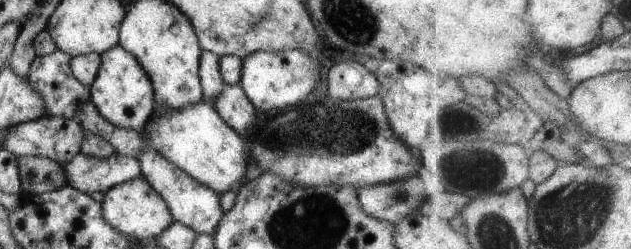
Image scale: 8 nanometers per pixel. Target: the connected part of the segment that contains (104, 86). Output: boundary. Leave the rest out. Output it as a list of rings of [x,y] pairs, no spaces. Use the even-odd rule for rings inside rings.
[[[114,46],[112,50],[106,50],[100,55],[100,70],[90,88],[90,101],[98,114],[106,122],[116,128],[126,128],[126,130],[142,131],[144,124],[150,119],[154,112],[154,92],[152,92],[152,82],[140,62],[126,52],[122,46]]]

